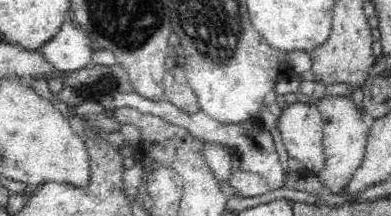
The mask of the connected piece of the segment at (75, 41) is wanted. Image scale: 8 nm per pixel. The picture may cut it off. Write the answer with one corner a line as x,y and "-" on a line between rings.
69,19
40,51
56,70
72,72
92,63
94,45
88,32

